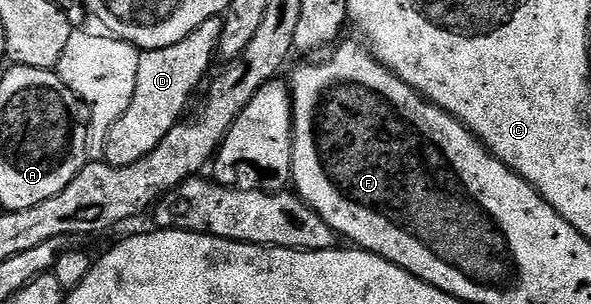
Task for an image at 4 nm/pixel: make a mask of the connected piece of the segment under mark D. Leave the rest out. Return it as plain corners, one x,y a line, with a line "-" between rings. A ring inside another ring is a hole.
221,17
204,20
196,32
184,36
180,44
168,44
168,48
143,50
138,55
136,68
136,92
132,96
132,104
128,104
128,112
110,129
106,137
106,153
104,160
110,166
127,166
136,164
152,148
172,132
172,128
183,121
186,105
190,97
198,90
202,81
207,81
206,73
210,70
210,61
219,53
222,40

